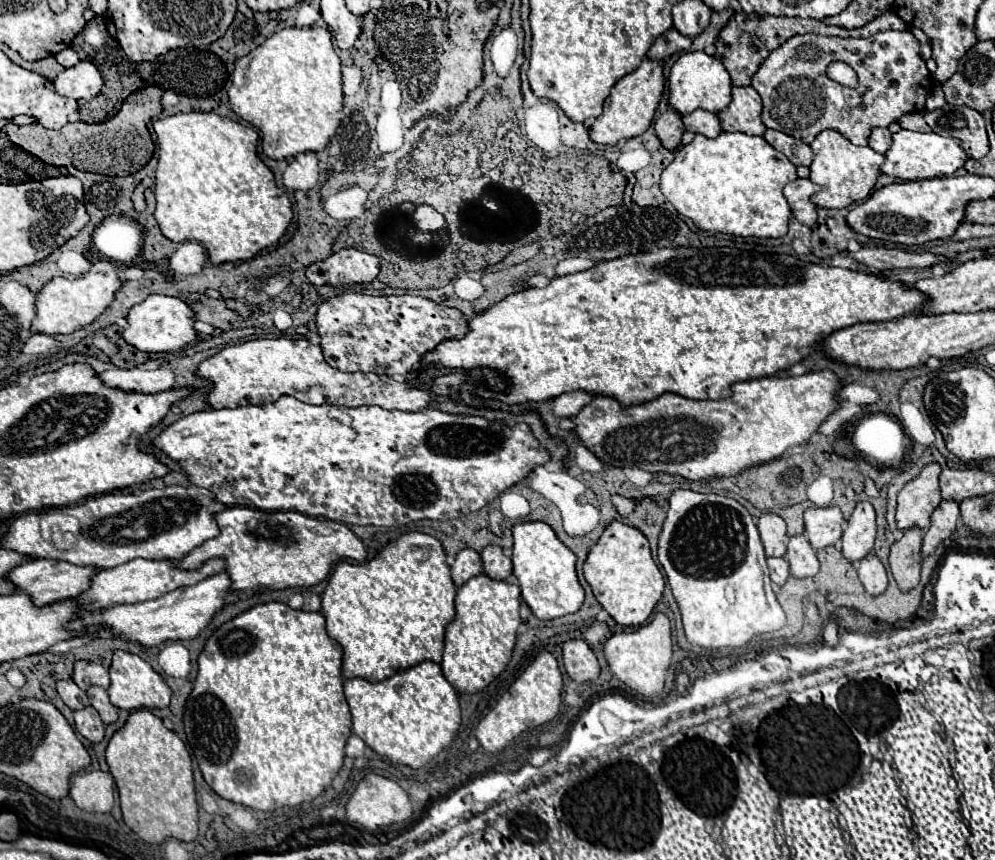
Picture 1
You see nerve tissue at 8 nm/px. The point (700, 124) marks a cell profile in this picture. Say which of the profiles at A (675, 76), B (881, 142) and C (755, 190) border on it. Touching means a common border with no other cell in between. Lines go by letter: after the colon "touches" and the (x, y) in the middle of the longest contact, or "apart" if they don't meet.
A: touches (700, 108)
B: apart
C: touches (708, 137)

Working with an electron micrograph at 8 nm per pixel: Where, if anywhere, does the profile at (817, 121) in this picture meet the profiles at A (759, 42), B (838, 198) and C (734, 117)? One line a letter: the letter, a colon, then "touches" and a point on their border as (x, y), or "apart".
A: touches (821, 35)
B: touches (841, 133)
C: touches (761, 105)

